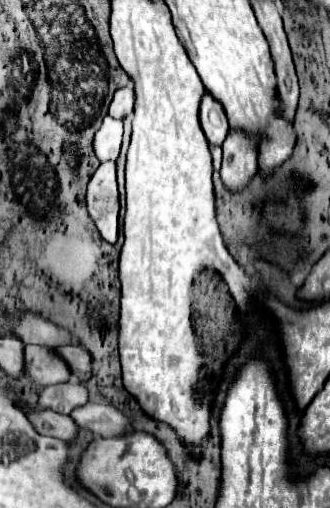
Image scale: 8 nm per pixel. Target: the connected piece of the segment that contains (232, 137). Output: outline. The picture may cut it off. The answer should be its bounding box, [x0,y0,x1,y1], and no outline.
[221,130,257,194]

